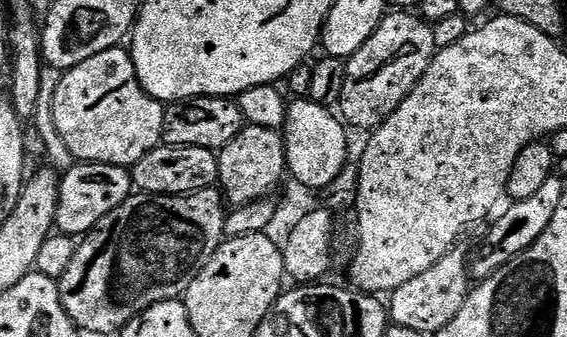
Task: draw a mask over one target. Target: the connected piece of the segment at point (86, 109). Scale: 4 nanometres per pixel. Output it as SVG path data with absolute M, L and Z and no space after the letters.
M123 49L103 50L103 54L79 62L62 75L55 90L55 130L78 161L129 168L162 143L166 105L145 93L132 55Z

